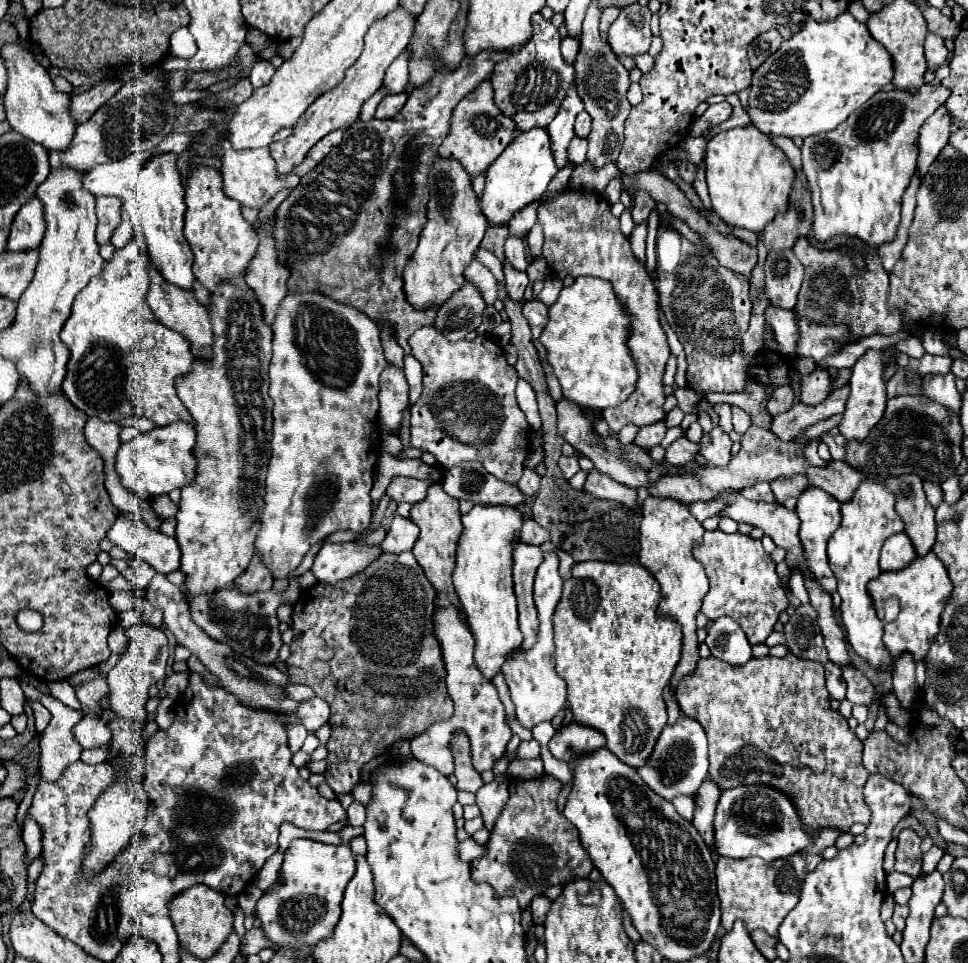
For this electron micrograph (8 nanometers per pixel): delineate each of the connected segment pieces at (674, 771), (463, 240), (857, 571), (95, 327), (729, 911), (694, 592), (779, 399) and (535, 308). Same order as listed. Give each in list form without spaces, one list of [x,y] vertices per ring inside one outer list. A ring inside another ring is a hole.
[[[680,714],[674,726],[664,728],[648,764],[638,768],[638,774],[664,800],[672,800],[678,794],[694,796],[700,784],[708,778],[708,744],[702,726],[694,718]]]
[[[436,158],[430,168],[428,182],[428,222],[420,234],[416,252],[408,260],[402,274],[404,294],[414,310],[428,310],[434,306],[440,308],[452,296],[452,292],[464,286],[464,268],[474,258],[486,232],[486,220],[480,212],[478,198],[472,192],[472,180],[460,162]]]
[[[866,478],[864,484],[856,488],[856,494],[852,496],[852,500],[842,504],[842,526],[834,532],[834,536],[828,542],[828,560],[830,560],[832,572],[838,578],[838,592],[842,596],[840,612],[842,612],[842,624],[848,632],[848,642],[852,644],[858,656],[866,658],[876,668],[890,666],[892,658],[888,656],[888,650],[884,650],[884,644],[882,644],[884,624],[876,616],[872,598],[866,592],[866,584],[880,574],[878,558],[886,538],[902,530],[904,530],[904,524],[894,510],[894,496],[886,488],[886,482]]]
[[[134,234],[124,248],[114,252],[112,260],[104,264],[102,274],[92,278],[88,288],[84,288],[72,304],[72,314],[60,334],[70,348],[70,362],[62,390],[64,396],[88,416],[98,416],[104,422],[118,422],[120,418],[138,412],[138,406],[132,402],[132,388],[136,382],[126,366],[130,344],[128,340],[122,340],[122,336],[132,331],[148,332],[141,326],[144,320],[154,319],[146,302],[148,286],[146,242],[140,234]]]
[[[820,830],[820,834],[814,840],[814,848],[806,852],[806,858],[790,856],[784,860],[776,860],[772,864],[766,864],[760,858],[718,858],[716,862],[716,886],[718,886],[718,898],[720,898],[720,910],[722,910],[722,928],[728,932],[732,930],[734,920],[744,920],[748,932],[762,928],[770,936],[778,934],[778,926],[784,920],[784,916],[796,906],[802,878],[804,874],[812,872],[816,864],[822,860],[822,852],[828,846],[834,846],[836,838],[840,836],[838,830]],[[780,868],[784,872],[780,872]]]
[[[646,498],[642,502],[642,524],[640,524],[640,562],[652,576],[660,582],[662,598],[658,604],[660,616],[674,618],[682,628],[682,658],[674,670],[670,680],[672,692],[676,690],[680,678],[692,674],[696,670],[698,656],[698,640],[696,640],[696,614],[700,612],[702,598],[708,592],[708,578],[704,574],[704,566],[696,562],[692,556],[692,546],[700,542],[704,534],[702,524],[688,512],[688,506],[672,500],[672,498]]]
[[[782,386],[782,388],[776,388],[774,394],[770,396],[768,400],[768,412],[772,412],[772,416],[776,414],[782,414],[786,410],[790,410],[794,404],[794,392],[790,386]]]
[[[538,298],[530,300],[530,302],[524,302],[524,318],[530,320],[530,330],[532,330],[532,336],[538,338],[544,330],[544,326],[548,324],[548,306],[542,304]]]

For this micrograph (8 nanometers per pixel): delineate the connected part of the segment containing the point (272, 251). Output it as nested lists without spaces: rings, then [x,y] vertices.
[[[274,220],[268,222],[258,232],[260,246],[246,270],[246,284],[248,288],[252,288],[254,298],[260,304],[260,310],[264,310],[264,322],[268,326],[272,326],[280,300],[286,296],[286,280],[288,280],[288,268],[280,266],[278,262],[274,238],[272,238],[272,226]]]

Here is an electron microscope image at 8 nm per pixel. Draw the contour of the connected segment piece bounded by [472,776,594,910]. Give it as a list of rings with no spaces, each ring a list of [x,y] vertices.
[[[540,776],[540,780],[510,780],[510,798],[490,830],[486,854],[476,862],[472,860],[472,880],[490,884],[496,896],[516,896],[520,910],[526,910],[530,900],[550,886],[588,878],[594,868],[578,840],[576,828],[556,810],[560,786],[562,784],[552,776]]]

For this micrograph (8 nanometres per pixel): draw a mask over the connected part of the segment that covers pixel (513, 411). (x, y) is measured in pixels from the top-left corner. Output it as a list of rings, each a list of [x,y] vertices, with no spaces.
[[[434,326],[416,330],[410,336],[408,344],[412,348],[412,356],[424,368],[424,394],[410,408],[410,444],[414,448],[420,448],[422,452],[430,452],[436,458],[438,466],[442,466],[444,470],[450,470],[462,462],[480,462],[498,480],[516,484],[522,476],[524,460],[530,452],[530,428],[524,412],[518,408],[514,394],[518,382],[516,370],[506,362],[500,344],[490,336],[476,336],[472,342],[450,342],[440,332],[436,332]]]

